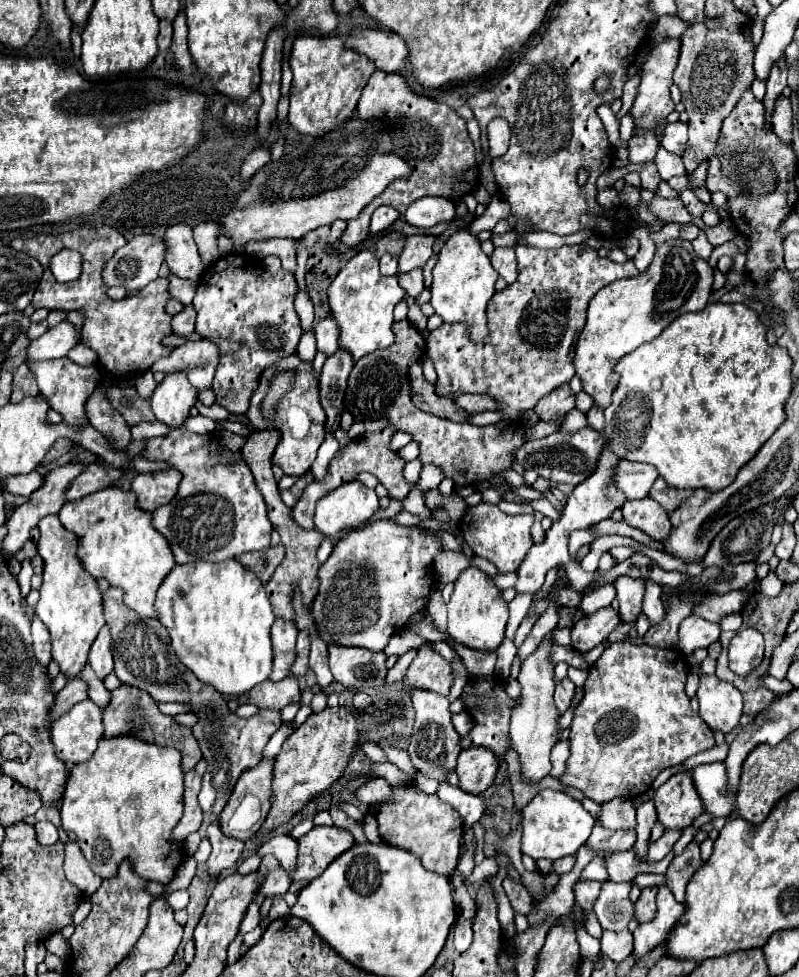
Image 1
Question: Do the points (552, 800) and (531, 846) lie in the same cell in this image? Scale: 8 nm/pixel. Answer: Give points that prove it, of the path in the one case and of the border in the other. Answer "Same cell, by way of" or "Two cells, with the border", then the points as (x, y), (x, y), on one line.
Same cell, by way of (542, 824)

